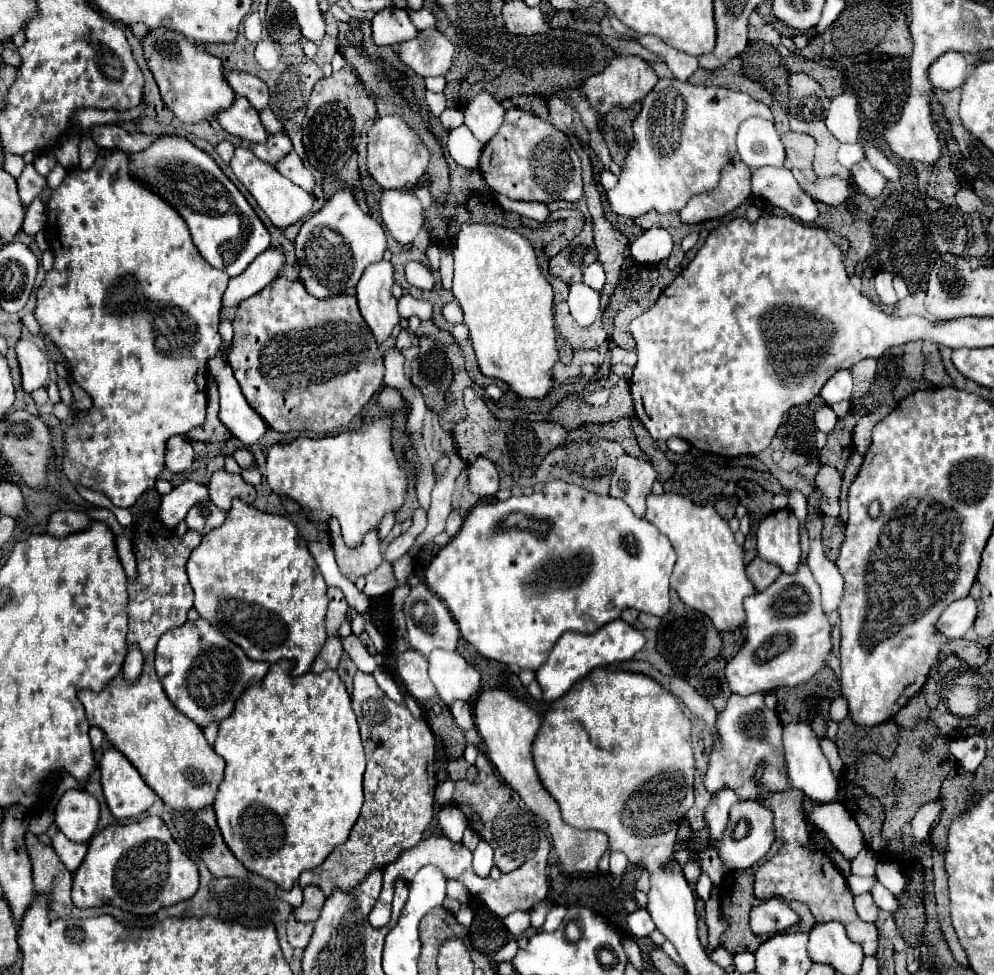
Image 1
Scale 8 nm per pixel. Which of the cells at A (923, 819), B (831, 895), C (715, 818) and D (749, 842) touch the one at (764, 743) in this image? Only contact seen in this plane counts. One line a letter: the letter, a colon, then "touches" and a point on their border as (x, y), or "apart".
A: apart
B: touches (775, 793)
C: touches (730, 789)
D: touches (749, 800)

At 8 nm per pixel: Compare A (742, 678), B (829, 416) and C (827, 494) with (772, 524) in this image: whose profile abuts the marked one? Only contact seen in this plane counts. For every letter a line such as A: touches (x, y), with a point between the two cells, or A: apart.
A: touches (797, 567)
B: apart
C: apart

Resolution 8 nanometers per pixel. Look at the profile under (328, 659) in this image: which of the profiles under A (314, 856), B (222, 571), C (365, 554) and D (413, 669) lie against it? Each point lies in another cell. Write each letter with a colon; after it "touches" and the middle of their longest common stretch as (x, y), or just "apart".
A: touches (322, 671)
B: touches (318, 654)
C: apart
D: apart

